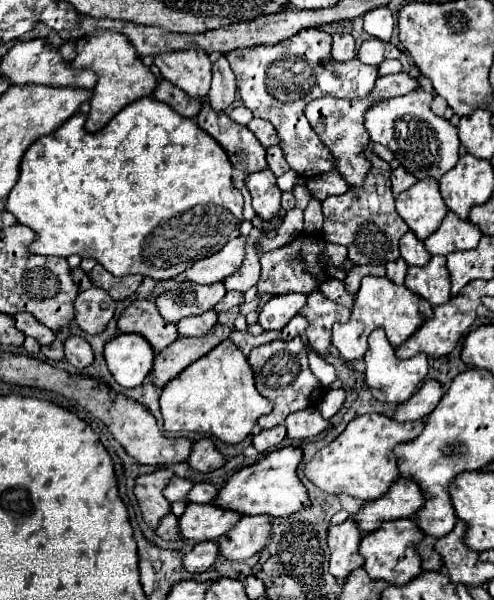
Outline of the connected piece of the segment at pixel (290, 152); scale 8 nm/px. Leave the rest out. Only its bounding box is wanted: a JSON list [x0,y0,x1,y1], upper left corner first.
[226,28,378,180]

